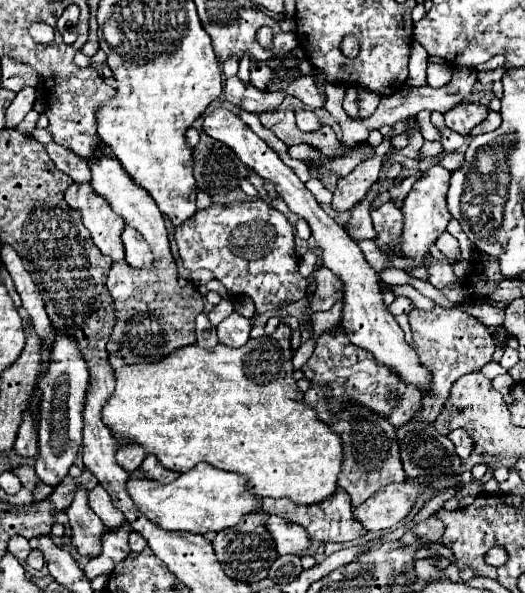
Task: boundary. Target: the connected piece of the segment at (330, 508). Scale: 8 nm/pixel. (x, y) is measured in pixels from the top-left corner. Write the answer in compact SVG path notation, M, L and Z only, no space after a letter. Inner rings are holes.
M338 490L332 498L318 502L318 504L310 504L310 506L298 506L294 502L290 502L288 498L282 500L272 500L272 498L264 498L262 500L262 510L264 512L276 512L282 518L286 518L288 522L300 524L302 528L306 528L306 532L310 534L310 540L318 540L318 542L356 542L362 540L366 536L366 530L360 522L356 522L352 518L352 506L350 506L350 496L346 494L346 490Z

